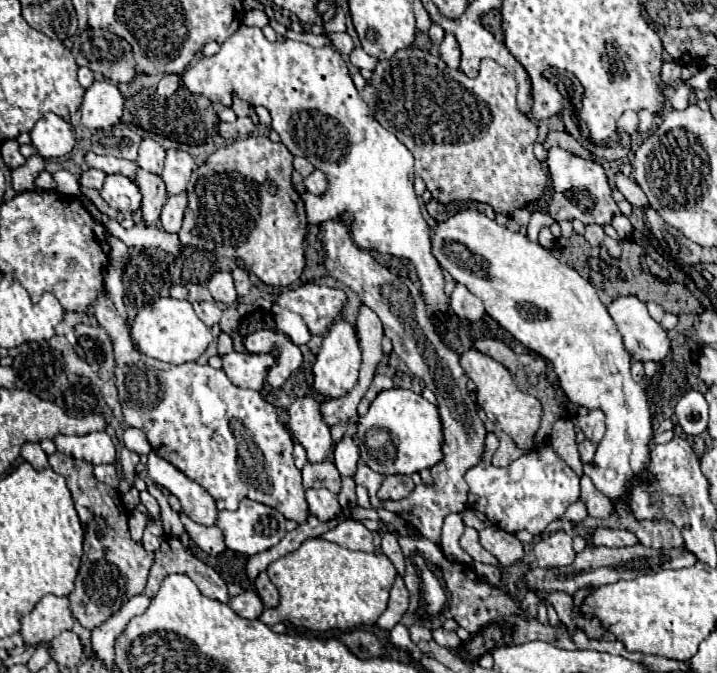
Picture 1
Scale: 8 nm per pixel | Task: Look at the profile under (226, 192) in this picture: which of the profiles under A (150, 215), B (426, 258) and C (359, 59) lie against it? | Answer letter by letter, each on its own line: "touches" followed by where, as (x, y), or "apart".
A: apart
B: touches (304, 208)
C: apart

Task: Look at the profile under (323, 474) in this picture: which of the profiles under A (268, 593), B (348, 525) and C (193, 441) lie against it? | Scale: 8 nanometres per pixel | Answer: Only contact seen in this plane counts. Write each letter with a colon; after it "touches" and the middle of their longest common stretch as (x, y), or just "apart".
A: apart
B: apart
C: touches (301, 479)

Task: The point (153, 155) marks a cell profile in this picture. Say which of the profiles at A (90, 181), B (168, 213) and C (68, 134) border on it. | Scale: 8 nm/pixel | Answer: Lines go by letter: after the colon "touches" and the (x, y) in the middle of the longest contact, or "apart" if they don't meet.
A: apart
B: apart
C: apart

